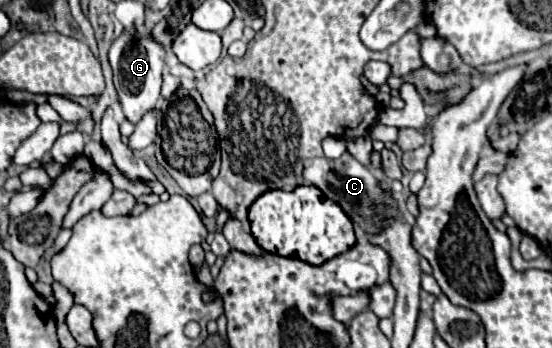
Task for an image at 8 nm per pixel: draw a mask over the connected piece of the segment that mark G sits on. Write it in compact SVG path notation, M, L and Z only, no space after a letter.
M120 36L114 40L112 48L110 48L110 64L114 70L114 86L120 98L120 108L124 112L124 116L136 124L146 112L152 112L158 104L160 98L160 84L162 84L162 56L164 56L164 48L160 44L156 44L150 36L140 38L134 36L132 40L128 36Z

